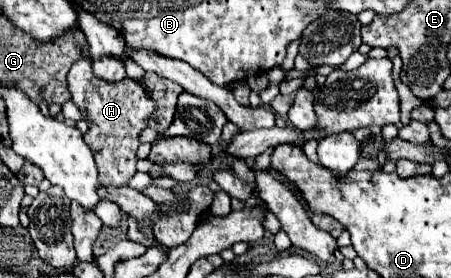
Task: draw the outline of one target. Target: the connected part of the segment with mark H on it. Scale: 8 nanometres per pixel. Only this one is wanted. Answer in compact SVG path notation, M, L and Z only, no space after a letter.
M79 59L69 75L69 93L71 101L87 117L89 131L83 135L85 143L95 155L99 167L99 181L103 187L127 187L129 179L137 173L137 147L141 145L139 135L147 127L149 115L155 111L155 101L147 95L145 87L139 81L123 79L119 83L107 83L97 79L91 73L91 59Z

